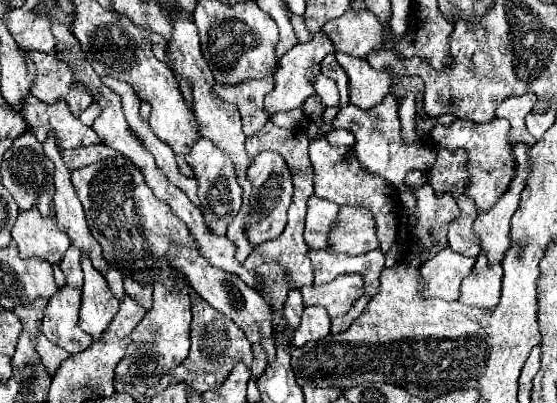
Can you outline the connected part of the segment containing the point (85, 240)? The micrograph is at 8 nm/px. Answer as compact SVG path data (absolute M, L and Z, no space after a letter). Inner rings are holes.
M53 130L49 132L47 140L43 142L43 150L45 150L47 158L55 164L55 194L53 194L53 206L55 206L55 218L57 218L57 224L61 226L61 230L65 230L65 232L69 234L71 242L77 244L79 250L87 250L87 252L89 252L89 258L91 258L93 266L105 276L105 280L109 282L109 288L113 290L115 298L121 300L121 294L125 294L125 290L123 290L123 276L121 276L119 270L115 270L115 268L103 258L101 246L97 244L97 240L95 240L95 238L91 236L91 232L89 232L89 226L87 226L87 222L85 222L85 214L83 214L81 200L77 198L75 188L73 188L73 184L71 184L71 170L67 168L63 156L61 156L61 148L57 146L57 138L55 138L55 132L53 132Z

